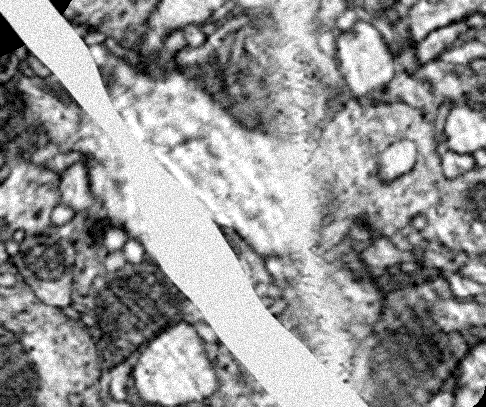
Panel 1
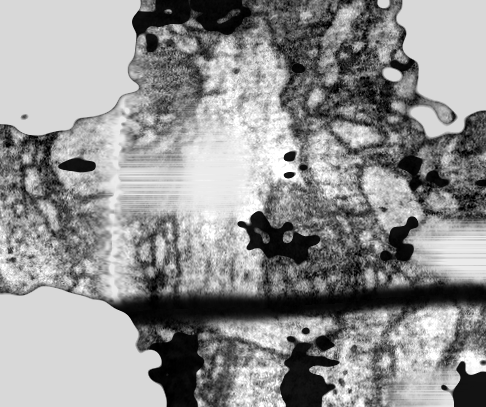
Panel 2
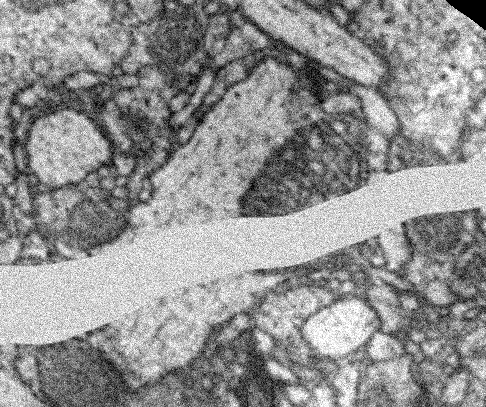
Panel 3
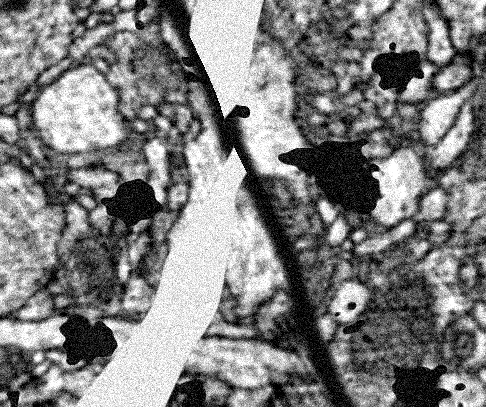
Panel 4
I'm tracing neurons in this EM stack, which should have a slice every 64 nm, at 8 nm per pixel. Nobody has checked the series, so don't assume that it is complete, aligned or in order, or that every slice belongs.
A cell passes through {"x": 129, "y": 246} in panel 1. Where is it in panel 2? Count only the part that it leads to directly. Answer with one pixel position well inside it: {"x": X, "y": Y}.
{"x": 162, "y": 251}

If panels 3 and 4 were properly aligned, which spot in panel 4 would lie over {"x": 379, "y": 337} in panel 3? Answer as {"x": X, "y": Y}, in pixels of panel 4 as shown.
{"x": 425, "y": 215}

